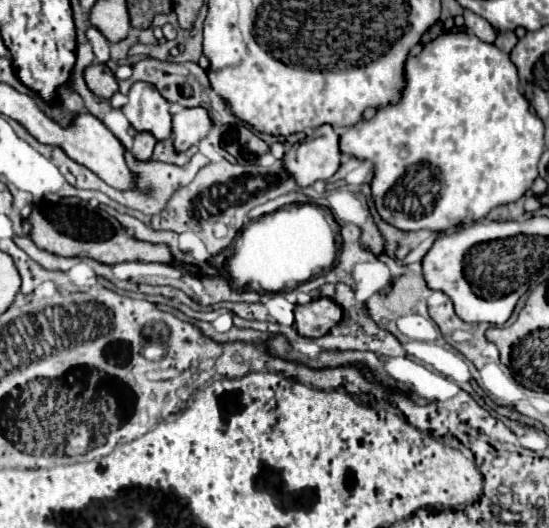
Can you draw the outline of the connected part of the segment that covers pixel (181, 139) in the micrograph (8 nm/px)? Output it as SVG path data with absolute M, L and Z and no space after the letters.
M201 106L189 110L183 108L177 114L173 114L173 138L177 150L187 150L189 146L207 138L211 130L213 120L207 110L201 110Z

